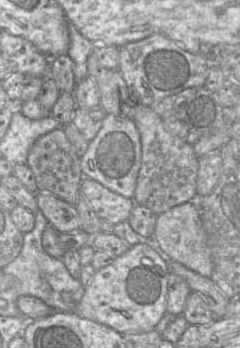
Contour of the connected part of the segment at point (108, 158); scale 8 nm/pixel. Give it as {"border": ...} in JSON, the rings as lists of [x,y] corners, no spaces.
{"border":[[[107,114],[99,132],[89,142],[87,150],[81,156],[80,161],[83,177],[93,179],[124,197],[133,198],[141,159],[140,133],[134,119]]]}

